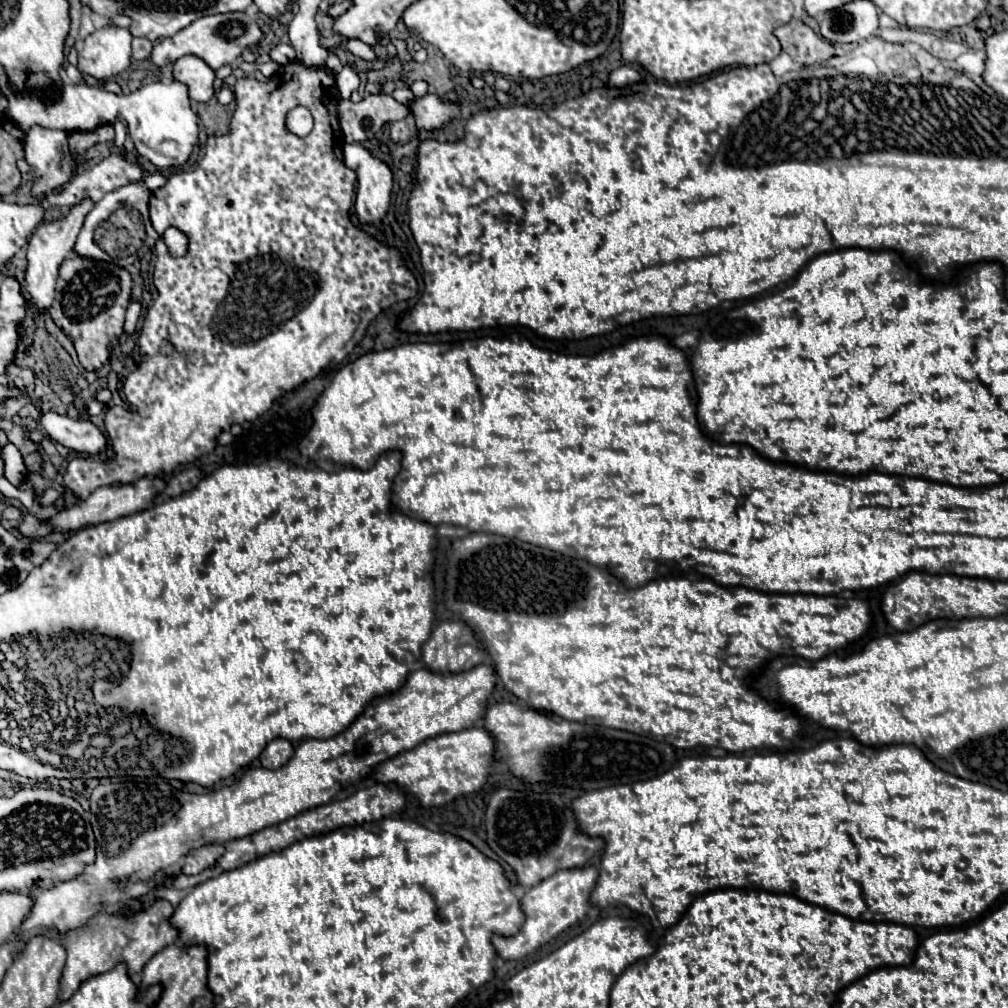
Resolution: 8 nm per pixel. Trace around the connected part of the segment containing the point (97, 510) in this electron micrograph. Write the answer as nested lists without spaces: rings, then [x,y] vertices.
[[[137,479],[135,483],[127,483],[127,485],[107,485],[107,487],[99,487],[95,489],[87,499],[81,499],[65,509],[59,509],[53,517],[41,521],[35,515],[25,515],[21,519],[21,523],[17,525],[17,531],[23,537],[29,539],[41,539],[47,537],[51,533],[67,533],[67,531],[79,531],[87,525],[97,525],[97,523],[105,523],[105,521],[115,521],[119,517],[125,515],[133,515],[141,509],[147,509],[153,505],[153,493],[157,493],[157,489],[163,489],[165,481],[163,479]]]

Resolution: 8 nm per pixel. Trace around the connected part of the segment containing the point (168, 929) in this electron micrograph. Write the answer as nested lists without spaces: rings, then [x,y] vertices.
[[[165,899],[155,901],[149,909],[131,915],[129,919],[115,915],[113,911],[101,911],[93,921],[83,925],[81,929],[69,931],[65,937],[57,937],[65,943],[67,963],[61,975],[61,997],[59,1001],[67,1001],[83,981],[111,971],[115,965],[125,963],[129,973],[139,973],[143,965],[167,945],[177,941],[177,931],[169,925],[169,917],[173,913],[173,905]]]

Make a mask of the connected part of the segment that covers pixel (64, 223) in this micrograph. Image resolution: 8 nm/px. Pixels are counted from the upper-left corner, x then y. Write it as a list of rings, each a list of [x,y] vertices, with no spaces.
[[[89,197],[81,199],[77,205],[71,207],[71,211],[61,217],[61,219],[53,219],[53,221],[43,221],[31,235],[29,239],[29,249],[27,249],[27,261],[29,261],[29,267],[27,267],[27,277],[25,277],[25,283],[27,283],[27,291],[31,295],[31,299],[35,301],[35,305],[39,309],[49,309],[49,305],[53,303],[53,295],[55,295],[55,279],[57,279],[57,269],[61,265],[61,261],[65,257],[69,257],[73,253],[73,247],[75,247],[75,241],[77,241],[77,235],[83,227],[83,221],[87,217],[87,213],[93,209],[93,201]]]

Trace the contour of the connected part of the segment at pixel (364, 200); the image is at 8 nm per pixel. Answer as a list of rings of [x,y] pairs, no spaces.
[[[359,143],[345,145],[345,165],[357,173],[355,211],[361,221],[375,223],[385,217],[391,201],[393,173],[379,157]]]

